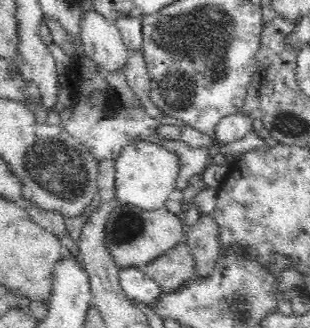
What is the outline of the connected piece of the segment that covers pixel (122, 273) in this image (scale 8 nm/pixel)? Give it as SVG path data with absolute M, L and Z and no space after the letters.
M119 267L119 279L120 286L128 298L135 302L143 302L143 305L150 308L155 307L163 292L140 268Z

